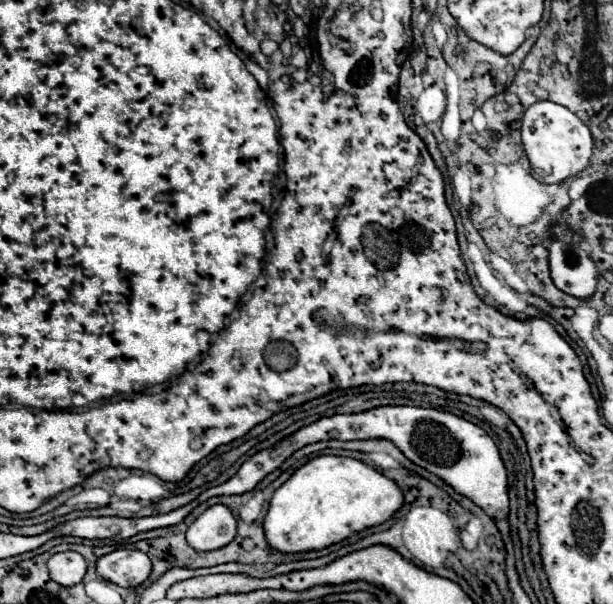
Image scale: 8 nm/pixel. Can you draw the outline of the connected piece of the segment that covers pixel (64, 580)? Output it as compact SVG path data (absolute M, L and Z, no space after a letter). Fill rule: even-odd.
M59 552L47 560L49 576L61 586L73 586L83 580L87 572L87 560L77 552Z

